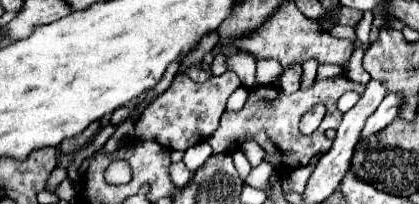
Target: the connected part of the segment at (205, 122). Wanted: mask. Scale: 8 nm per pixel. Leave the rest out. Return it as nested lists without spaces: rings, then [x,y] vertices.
[[[224,72],[220,76],[212,76],[206,82],[194,82],[186,74],[176,74],[170,88],[158,96],[136,122],[136,138],[152,140],[170,150],[188,150],[194,144],[204,142],[216,128],[222,112],[226,110],[228,96],[240,88],[242,82],[234,72]]]

